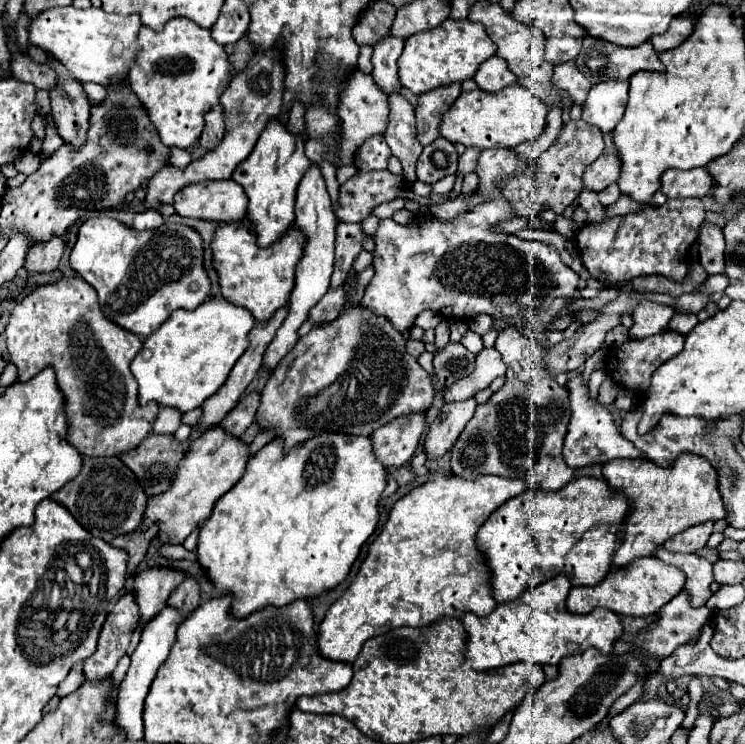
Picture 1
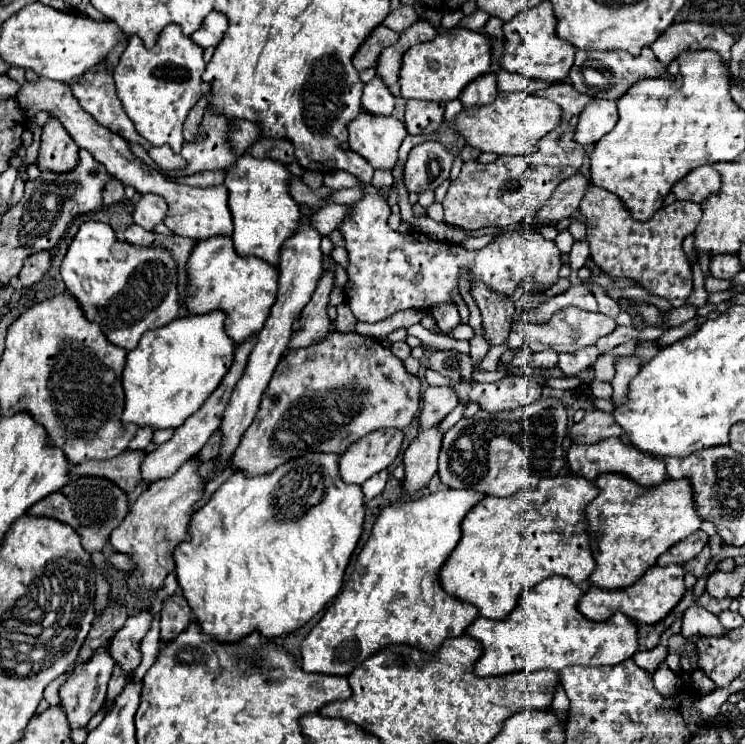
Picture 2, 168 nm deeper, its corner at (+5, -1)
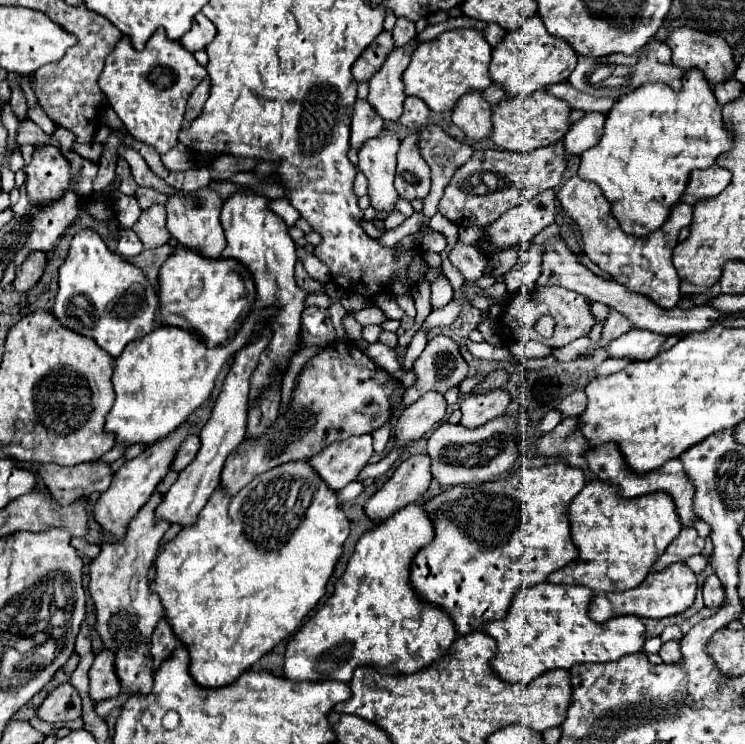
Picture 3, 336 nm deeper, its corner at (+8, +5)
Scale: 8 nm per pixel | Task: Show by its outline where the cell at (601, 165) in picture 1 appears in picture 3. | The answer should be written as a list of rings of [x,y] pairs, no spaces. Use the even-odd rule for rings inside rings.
[[[544,190],[536,198],[514,206],[502,218],[492,222],[486,228],[486,240],[490,238],[492,246],[508,248],[522,242],[530,242],[540,230],[550,226],[556,218],[556,192]]]

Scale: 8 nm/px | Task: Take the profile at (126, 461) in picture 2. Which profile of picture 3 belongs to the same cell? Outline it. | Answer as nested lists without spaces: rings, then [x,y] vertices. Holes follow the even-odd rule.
[[[86,462],[76,466],[42,464],[38,470],[42,482],[50,494],[60,502],[68,504],[82,494],[94,494],[108,490],[112,482],[112,464],[108,462]]]

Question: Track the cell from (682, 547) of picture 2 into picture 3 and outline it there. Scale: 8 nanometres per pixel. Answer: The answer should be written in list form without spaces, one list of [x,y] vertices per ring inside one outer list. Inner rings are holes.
[[[688,526],[678,534],[678,538],[674,538],[670,542],[670,546],[664,550],[664,554],[656,560],[654,570],[660,572],[674,562],[684,562],[686,558],[690,558],[694,554],[700,554],[702,548],[704,548],[704,538],[700,538],[698,532],[692,526]]]

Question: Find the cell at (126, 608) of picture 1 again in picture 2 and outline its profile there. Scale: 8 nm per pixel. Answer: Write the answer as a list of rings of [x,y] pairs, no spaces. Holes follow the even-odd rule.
[[[107,646],[99,648],[95,652],[95,656],[85,662],[85,664],[79,664],[71,674],[69,678],[65,680],[65,684],[59,688],[59,698],[61,698],[61,708],[67,716],[67,722],[71,728],[83,728],[87,726],[87,722],[91,720],[93,714],[97,714],[103,704],[105,704],[105,692],[107,692],[107,682],[113,674],[113,658],[109,656],[107,652]]]

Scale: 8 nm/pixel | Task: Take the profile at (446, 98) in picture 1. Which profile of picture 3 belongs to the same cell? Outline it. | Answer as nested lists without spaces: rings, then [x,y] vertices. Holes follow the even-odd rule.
[[[408,96],[404,100],[404,112],[400,116],[400,122],[406,126],[406,128],[424,128],[428,126],[430,122],[430,114],[432,110],[428,110],[426,102],[420,100],[420,98],[414,98],[414,96]]]

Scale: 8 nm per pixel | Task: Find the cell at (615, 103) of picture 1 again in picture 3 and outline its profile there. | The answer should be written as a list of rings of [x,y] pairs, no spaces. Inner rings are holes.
[[[588,112],[578,122],[574,122],[564,136],[564,146],[568,154],[580,154],[588,148],[592,148],[602,134],[606,116],[602,112]]]

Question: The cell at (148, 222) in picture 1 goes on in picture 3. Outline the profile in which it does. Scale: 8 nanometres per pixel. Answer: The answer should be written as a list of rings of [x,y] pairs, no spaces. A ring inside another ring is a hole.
[[[126,228],[126,230],[122,232],[122,236],[120,236],[118,252],[120,252],[122,256],[136,256],[136,254],[140,254],[142,250],[144,250],[144,246],[142,246],[140,238],[136,236],[136,232],[134,232],[132,228]]]

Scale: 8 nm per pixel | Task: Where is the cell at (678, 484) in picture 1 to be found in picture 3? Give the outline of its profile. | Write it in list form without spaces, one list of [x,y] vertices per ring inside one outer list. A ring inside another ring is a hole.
[[[592,480],[570,502],[572,540],[578,548],[578,560],[568,568],[552,572],[548,582],[554,584],[582,584],[596,594],[624,592],[638,586],[652,570],[654,562],[666,546],[680,534],[682,522],[676,504],[666,492],[652,492],[636,498],[620,496],[620,488]]]

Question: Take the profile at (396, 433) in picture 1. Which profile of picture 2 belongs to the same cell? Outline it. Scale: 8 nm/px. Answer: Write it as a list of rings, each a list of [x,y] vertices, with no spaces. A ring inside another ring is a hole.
[[[383,428],[381,432],[371,432],[367,436],[359,438],[339,458],[339,476],[341,476],[341,480],[347,482],[347,484],[363,484],[367,478],[371,478],[373,474],[385,470],[397,458],[401,442],[403,442],[403,432],[397,430],[397,428]]]

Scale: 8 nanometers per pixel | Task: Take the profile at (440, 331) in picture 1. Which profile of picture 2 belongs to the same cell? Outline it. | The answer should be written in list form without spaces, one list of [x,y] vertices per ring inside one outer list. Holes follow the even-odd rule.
[[[427,368],[425,378],[427,378],[429,386],[455,388],[455,394],[459,396],[461,404],[477,402],[481,406],[481,410],[485,410],[485,412],[501,412],[501,410],[527,406],[539,398],[541,388],[543,388],[543,378],[539,376],[539,372],[535,372],[535,376],[531,376],[527,380],[525,380],[525,376],[507,376],[493,384],[477,384],[477,382],[459,384],[459,382],[447,380],[441,374]]]

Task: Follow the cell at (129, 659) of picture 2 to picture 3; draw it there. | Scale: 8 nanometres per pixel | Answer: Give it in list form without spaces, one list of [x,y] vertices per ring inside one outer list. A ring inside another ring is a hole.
[[[100,650],[90,668],[90,698],[94,702],[112,698],[120,692],[120,678],[116,674],[116,656],[110,650]]]

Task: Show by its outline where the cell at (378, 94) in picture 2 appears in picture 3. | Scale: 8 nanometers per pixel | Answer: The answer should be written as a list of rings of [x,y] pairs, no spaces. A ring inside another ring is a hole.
[[[366,98],[358,100],[354,104],[352,114],[352,138],[350,144],[354,148],[360,148],[368,138],[374,138],[384,128],[384,120],[380,114],[366,102]]]

